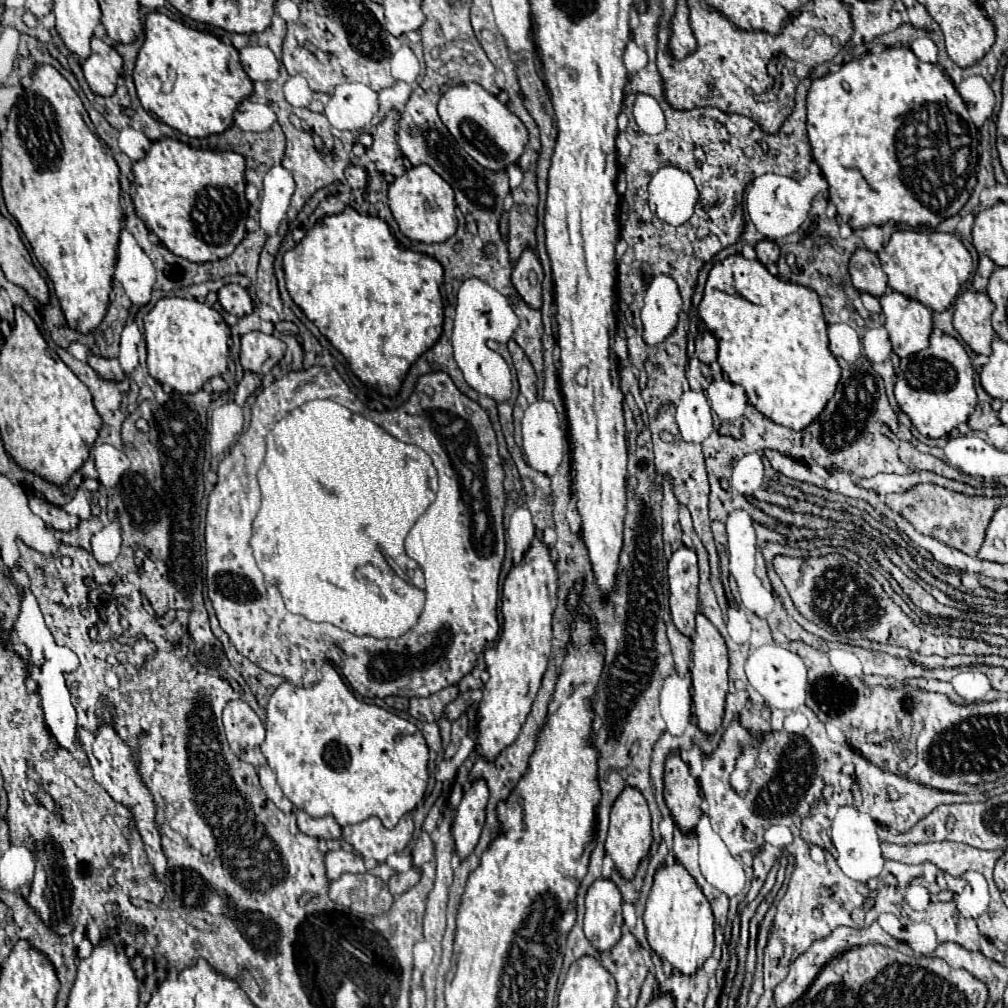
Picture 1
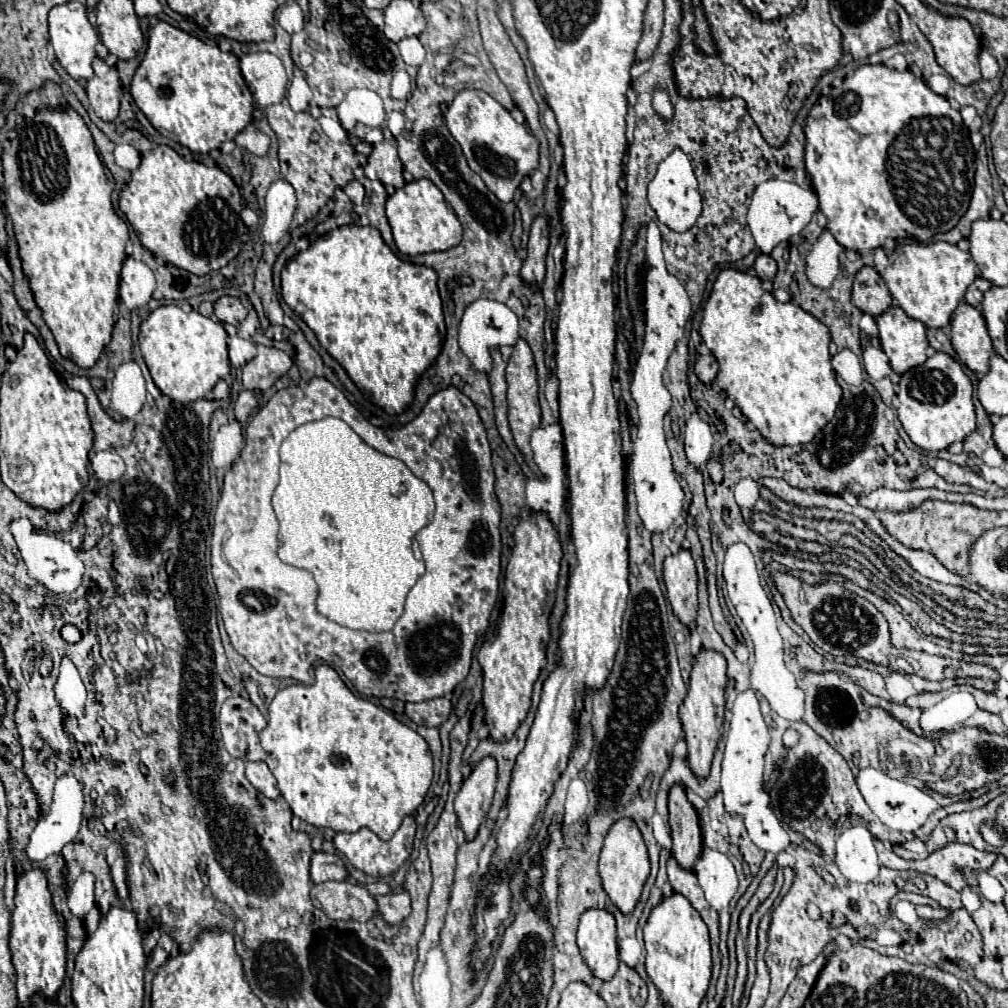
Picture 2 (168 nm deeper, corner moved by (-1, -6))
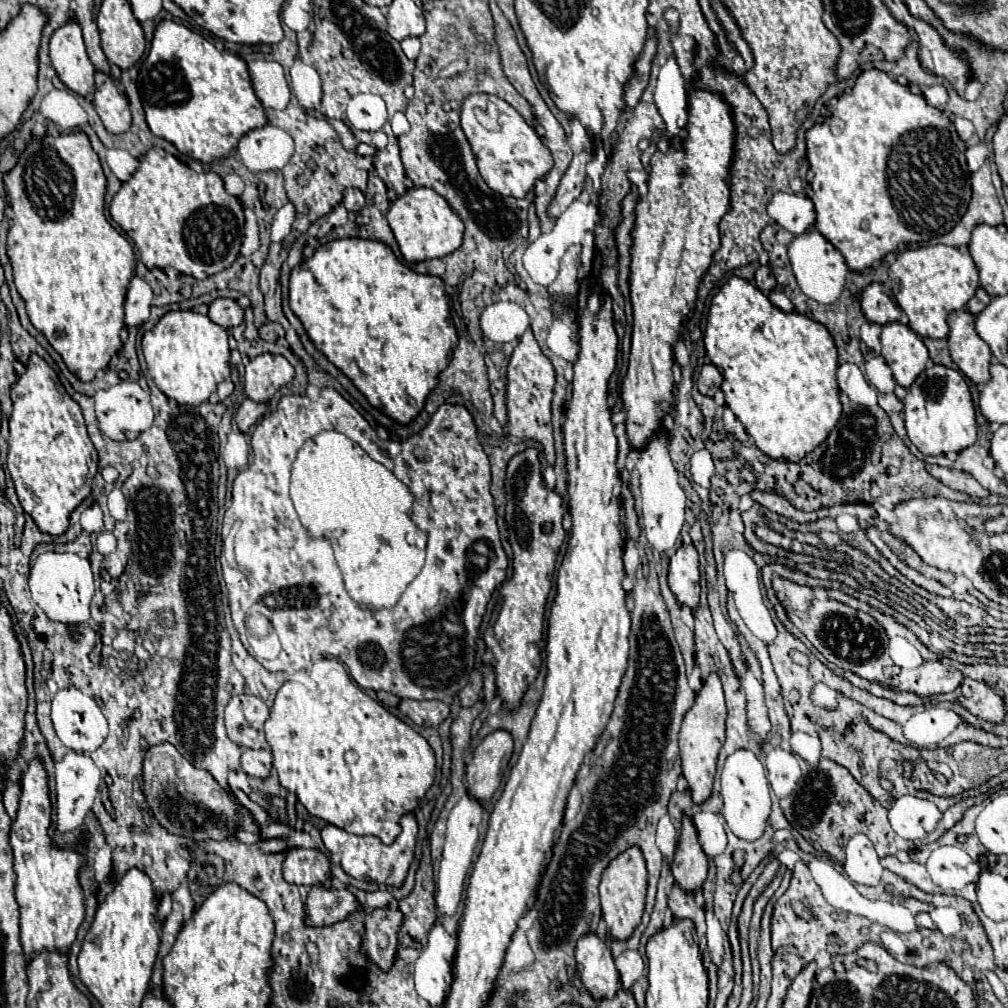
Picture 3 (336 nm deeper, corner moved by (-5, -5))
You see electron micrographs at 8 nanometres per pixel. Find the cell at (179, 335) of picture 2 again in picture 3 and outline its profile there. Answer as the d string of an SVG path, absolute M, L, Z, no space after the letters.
M169 311L165 313L159 323L143 335L143 355L147 361L149 375L153 377L155 385L169 397L175 399L179 405L199 405L209 399L209 395L217 389L221 381L225 381L231 373L229 369L229 345L227 345L227 331L215 325L207 315L199 315L193 311Z

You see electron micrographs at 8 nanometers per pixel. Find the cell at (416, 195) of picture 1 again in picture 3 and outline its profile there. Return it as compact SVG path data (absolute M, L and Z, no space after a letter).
M413 187L403 197L391 203L387 213L389 227L397 239L401 255L407 263L419 263L425 259L439 259L453 253L463 241L463 221L449 207L449 203L427 187Z

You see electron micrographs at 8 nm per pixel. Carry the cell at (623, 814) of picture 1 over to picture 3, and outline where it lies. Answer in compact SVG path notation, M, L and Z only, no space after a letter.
M631 847L623 851L615 861L609 863L609 867L603 873L601 885L601 911L603 921L607 923L607 931L613 939L625 941L633 935L635 927L641 923L643 905L645 905L645 891L647 891L647 869L645 859L639 847Z

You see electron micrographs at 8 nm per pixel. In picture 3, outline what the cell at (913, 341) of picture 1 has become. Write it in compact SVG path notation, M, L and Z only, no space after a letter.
M887 323L881 329L881 355L891 367L897 385L905 389L909 389L929 361L923 339L901 323Z

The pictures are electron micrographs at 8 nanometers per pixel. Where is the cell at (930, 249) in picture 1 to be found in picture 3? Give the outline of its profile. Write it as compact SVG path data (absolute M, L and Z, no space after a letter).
M933 245L899 253L897 261L889 267L889 279L895 301L909 317L909 327L921 337L933 339L945 339L949 335L949 325L945 321L947 315L955 309L963 309L979 287L973 259L949 245Z

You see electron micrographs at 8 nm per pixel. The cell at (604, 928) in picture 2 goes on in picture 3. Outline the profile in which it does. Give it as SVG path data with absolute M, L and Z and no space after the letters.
M583 935L577 941L575 961L577 975L595 1001L615 997L621 983L607 943L603 943L597 935Z

